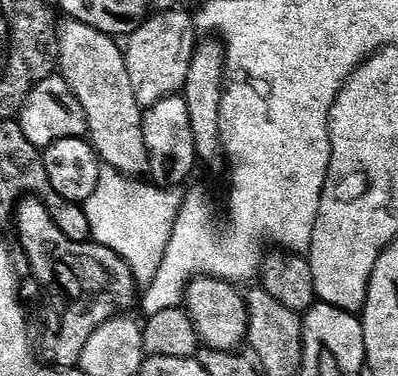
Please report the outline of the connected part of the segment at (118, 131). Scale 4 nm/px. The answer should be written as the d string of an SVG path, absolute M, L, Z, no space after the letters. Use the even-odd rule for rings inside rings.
M75 20L63 23L58 33L57 71L68 82L72 94L80 98L80 106L84 106L88 139L98 151L98 159L126 176L141 177L150 163L142 129L144 109L136 102L136 94L132 94L126 53L119 41Z

